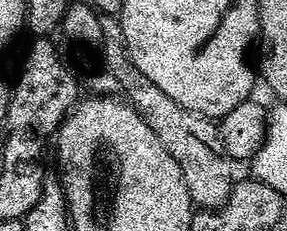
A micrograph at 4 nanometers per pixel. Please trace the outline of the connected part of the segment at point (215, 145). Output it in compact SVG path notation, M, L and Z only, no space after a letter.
M101 16L100 22L104 32L103 68L112 73L114 79L118 79L120 93L126 98L128 104L136 108L138 115L142 115L142 119L146 119L146 127L150 127L150 131L154 131L154 135L162 139L162 147L166 147L166 151L174 155L178 167L182 167L182 175L186 179L186 187L192 196L193 206L204 211L219 209L227 203L232 193L234 162L226 155L226 147L222 147L217 122L211 117L203 117L201 113L182 107L182 103L174 103L174 99L170 99L170 95L166 95L162 87L150 83L150 79L146 79L142 71L138 71L136 64L128 58L122 27L115 16Z

